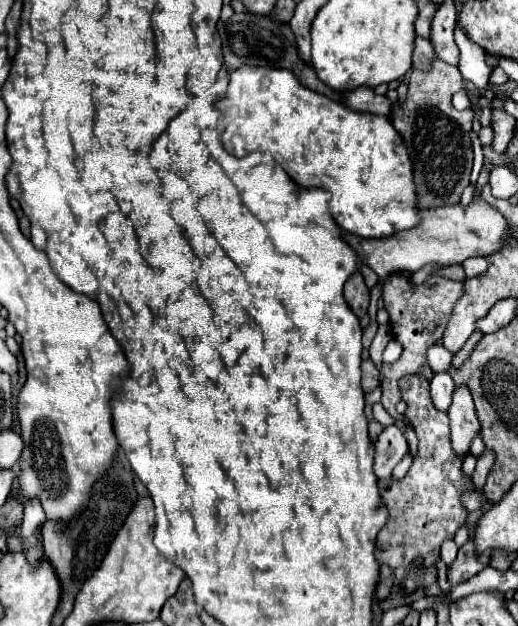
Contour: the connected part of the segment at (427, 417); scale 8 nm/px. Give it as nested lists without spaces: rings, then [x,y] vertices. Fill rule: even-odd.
[[[408,375],[400,379],[400,393],[402,393],[402,401],[408,405],[406,409],[406,417],[410,419],[416,435],[418,435],[418,453],[414,457],[414,463],[410,467],[410,471],[406,473],[404,479],[382,479],[380,481],[380,495],[384,505],[390,511],[390,521],[388,525],[378,533],[378,547],[382,547],[382,551],[378,551],[378,561],[384,565],[390,565],[394,569],[394,587],[392,587],[392,595],[382,603],[382,609],[390,609],[390,607],[400,607],[400,605],[410,605],[414,601],[418,601],[420,597],[424,597],[426,589],[438,581],[438,569],[436,569],[436,561],[440,559],[440,545],[446,539],[452,539],[454,533],[466,525],[466,517],[468,511],[462,505],[462,493],[466,491],[474,491],[474,483],[472,477],[468,477],[462,471],[462,457],[458,457],[458,453],[452,449],[450,443],[450,427],[448,427],[448,415],[444,411],[438,411],[434,407],[434,403],[430,401],[430,381],[424,375]]]

